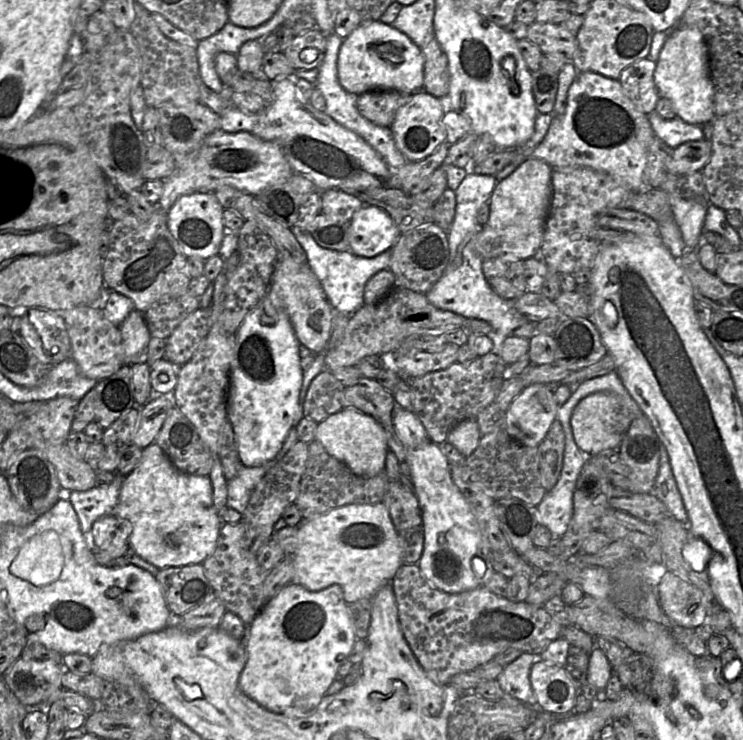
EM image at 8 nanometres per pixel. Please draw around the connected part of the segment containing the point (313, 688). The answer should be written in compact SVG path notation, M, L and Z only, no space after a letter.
M292 582L267 600L247 627L246 663L240 674L239 687L244 694L274 713L292 718L306 717L315 711L323 696L327 695L355 641L352 614L341 586L334 584L313 592Z

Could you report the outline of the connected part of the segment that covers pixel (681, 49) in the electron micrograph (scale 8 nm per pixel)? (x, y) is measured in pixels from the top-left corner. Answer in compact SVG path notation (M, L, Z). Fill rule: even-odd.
M681 26L669 31L656 61L654 81L660 97L672 102L676 117L694 125L713 122L714 86L709 71L708 47L697 28Z

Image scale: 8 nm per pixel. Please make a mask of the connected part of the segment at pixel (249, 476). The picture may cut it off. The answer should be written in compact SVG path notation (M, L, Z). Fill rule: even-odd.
M272 461L257 467L241 463L236 476L227 481L227 506L243 514L255 487L272 467Z

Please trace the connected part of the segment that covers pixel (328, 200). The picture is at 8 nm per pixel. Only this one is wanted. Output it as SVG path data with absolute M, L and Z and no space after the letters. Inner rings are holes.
M340 189L320 191L321 214L340 223L349 223L352 216L364 203L357 197Z

